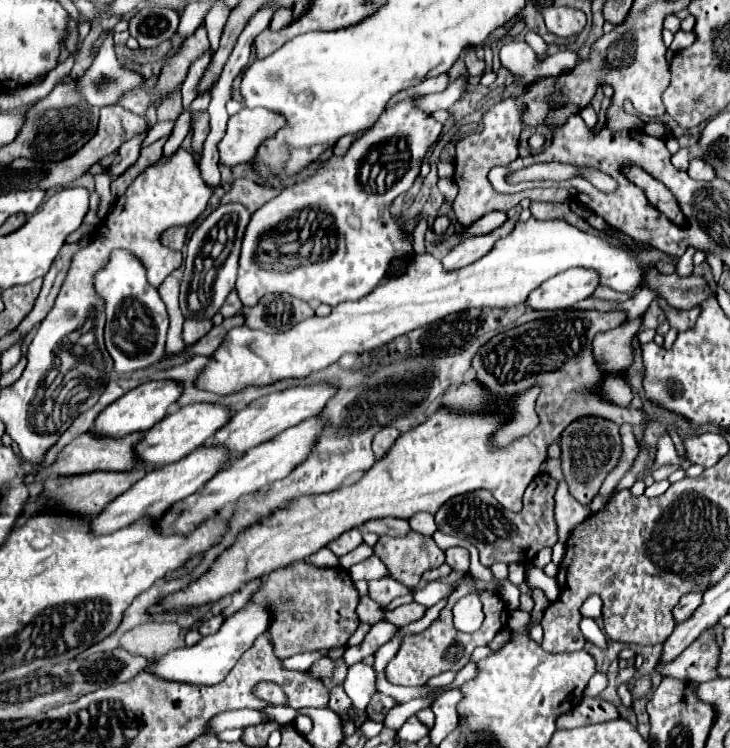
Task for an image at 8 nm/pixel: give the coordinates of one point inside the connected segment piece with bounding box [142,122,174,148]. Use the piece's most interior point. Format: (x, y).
(162, 129)

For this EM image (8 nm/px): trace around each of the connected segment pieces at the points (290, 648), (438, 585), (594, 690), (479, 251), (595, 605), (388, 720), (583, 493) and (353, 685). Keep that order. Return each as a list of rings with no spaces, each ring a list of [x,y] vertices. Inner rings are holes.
[[[302,562],[292,564],[290,568],[280,568],[280,572],[270,572],[264,578],[262,586],[252,594],[250,602],[270,608],[272,620],[268,626],[268,634],[274,646],[274,654],[284,660],[300,652],[346,646],[348,638],[360,624],[356,616],[358,598],[360,594],[348,570],[320,568]]]
[[[436,580],[436,582],[428,582],[426,586],[422,586],[422,590],[412,590],[412,596],[418,604],[430,608],[434,604],[438,604],[442,598],[452,594],[452,584],[448,584],[446,580]]]
[[[596,672],[596,674],[590,678],[590,682],[588,682],[586,690],[584,690],[584,696],[598,696],[604,688],[606,688],[606,676],[600,674],[600,672]]]
[[[508,220],[504,226],[500,226],[498,230],[490,232],[486,236],[474,236],[474,238],[460,242],[442,258],[444,270],[460,270],[464,266],[474,264],[474,260],[480,260],[486,252],[490,252],[490,248],[494,246],[494,240],[506,236],[506,232],[510,232],[510,228],[514,228],[514,220]]]
[[[592,594],[582,606],[580,606],[580,614],[586,618],[598,618],[602,610],[602,598],[598,594]]]
[[[428,696],[428,698],[414,699],[410,702],[400,704],[388,712],[383,724],[397,732],[410,716],[416,714],[421,709],[429,708],[431,703],[430,696]]]
[[[582,416],[568,424],[560,436],[560,448],[562,448],[562,472],[564,480],[568,482],[570,494],[580,502],[580,504],[590,504],[590,500],[598,494],[600,484],[608,476],[608,472],[616,466],[622,444],[620,444],[620,434],[618,434],[618,424],[604,420],[600,416]]]
[[[356,662],[348,668],[346,680],[344,680],[344,692],[350,696],[350,700],[354,702],[356,710],[358,710],[356,726],[360,726],[368,718],[366,706],[368,706],[370,698],[376,694],[374,684],[376,684],[376,674],[374,674],[372,666],[366,666],[364,662]]]

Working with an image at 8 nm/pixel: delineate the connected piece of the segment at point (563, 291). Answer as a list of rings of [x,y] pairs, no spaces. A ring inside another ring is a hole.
[[[572,268],[546,280],[540,288],[528,294],[524,304],[530,310],[568,310],[572,304],[588,298],[596,286],[598,274],[588,272],[586,268]]]

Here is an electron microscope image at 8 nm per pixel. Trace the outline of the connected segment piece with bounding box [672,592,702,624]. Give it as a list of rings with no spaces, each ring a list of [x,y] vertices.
[[[690,592],[686,594],[672,610],[672,616],[674,616],[674,622],[676,624],[682,624],[682,620],[688,620],[694,610],[698,608],[698,604],[702,604],[702,594],[700,592]]]

